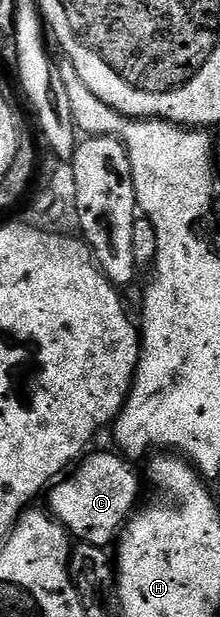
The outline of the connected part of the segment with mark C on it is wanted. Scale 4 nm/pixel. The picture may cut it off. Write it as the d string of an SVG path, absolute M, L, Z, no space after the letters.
M87 453L77 463L78 471L71 478L63 477L49 491L49 494L51 493L49 513L57 518L58 523L79 543L109 547L109 542L111 541L111 545L119 537L122 527L130 521L139 505L138 474L121 453L113 453Z

